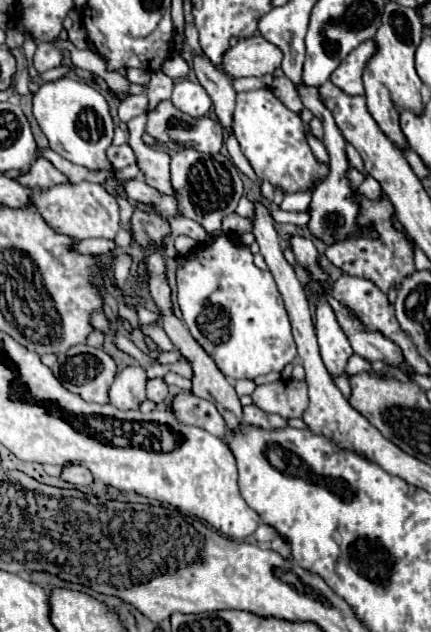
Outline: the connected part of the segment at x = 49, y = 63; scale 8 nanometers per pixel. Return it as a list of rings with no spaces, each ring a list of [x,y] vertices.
[[[50,41],[48,43],[38,43],[38,49],[36,49],[34,59],[32,59],[34,69],[38,73],[44,73],[52,67],[58,67],[60,61],[62,61],[62,53],[54,43],[50,43]]]

